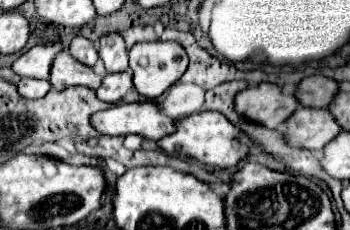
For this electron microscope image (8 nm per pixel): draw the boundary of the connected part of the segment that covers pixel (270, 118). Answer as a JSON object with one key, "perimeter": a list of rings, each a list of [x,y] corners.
{"perimeter":[[[260,83],[236,95],[236,111],[270,129],[282,129],[298,107],[300,101],[296,101],[292,93],[286,95],[282,87],[274,83]]]}

